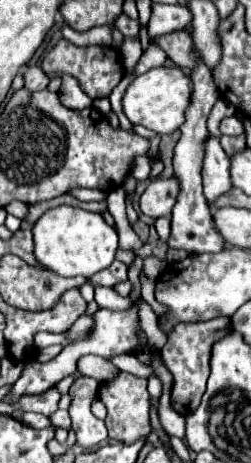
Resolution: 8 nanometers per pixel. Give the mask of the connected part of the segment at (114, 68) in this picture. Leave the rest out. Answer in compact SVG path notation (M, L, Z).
M60 41L52 51L42 59L42 69L46 73L66 73L78 79L82 91L92 97L108 97L110 91L122 81L122 61L114 47L76 47L70 41Z

